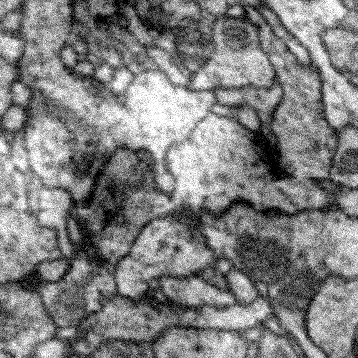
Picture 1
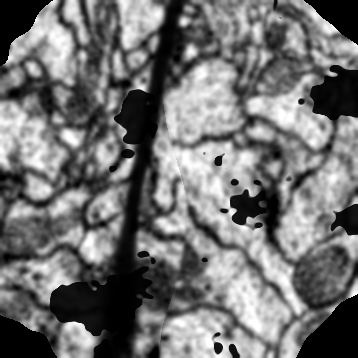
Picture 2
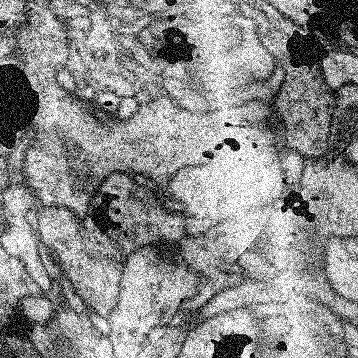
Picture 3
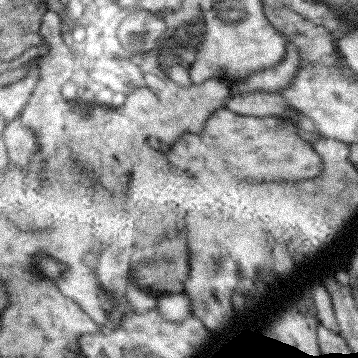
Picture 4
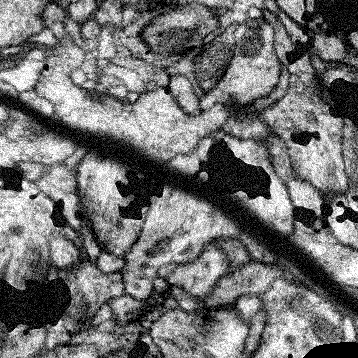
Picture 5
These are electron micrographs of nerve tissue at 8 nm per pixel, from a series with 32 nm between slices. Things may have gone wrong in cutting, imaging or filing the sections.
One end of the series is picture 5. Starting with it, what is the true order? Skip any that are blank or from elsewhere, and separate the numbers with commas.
5, 4, 3, 1, 2

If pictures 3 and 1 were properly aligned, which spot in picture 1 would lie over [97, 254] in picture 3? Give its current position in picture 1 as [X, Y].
[122, 221]

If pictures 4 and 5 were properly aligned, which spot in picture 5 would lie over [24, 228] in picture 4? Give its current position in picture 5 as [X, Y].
[11, 143]

